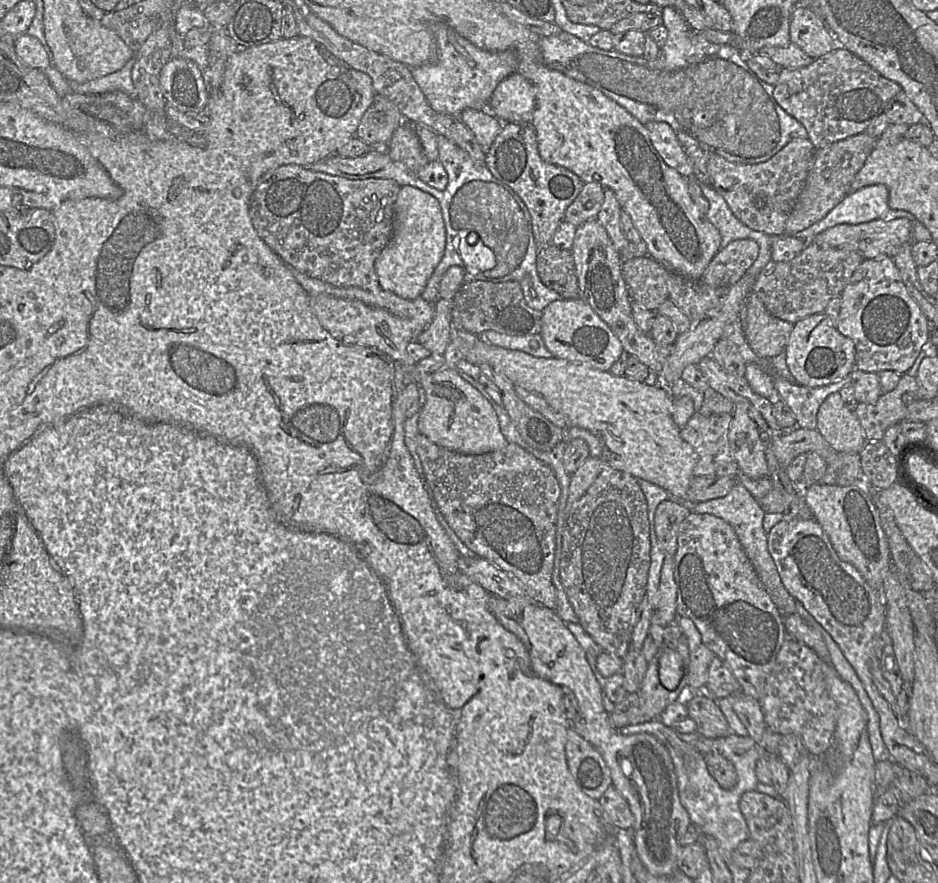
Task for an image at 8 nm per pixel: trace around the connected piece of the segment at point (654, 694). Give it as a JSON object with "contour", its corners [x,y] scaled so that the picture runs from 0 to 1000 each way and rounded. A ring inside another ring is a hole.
{"contour":[[[701,744],[691,751],[690,760],[681,779],[686,796],[690,800],[690,807],[694,814],[701,814],[708,803],[720,794],[730,794],[738,786],[733,776],[733,764],[727,755],[724,772],[721,779],[713,781],[703,770]]]}

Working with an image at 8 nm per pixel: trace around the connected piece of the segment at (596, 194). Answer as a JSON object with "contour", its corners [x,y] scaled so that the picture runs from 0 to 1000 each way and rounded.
{"contour":[[[638,206],[624,207],[618,220],[604,236],[602,249],[617,256],[635,249],[644,228],[645,213]]]}

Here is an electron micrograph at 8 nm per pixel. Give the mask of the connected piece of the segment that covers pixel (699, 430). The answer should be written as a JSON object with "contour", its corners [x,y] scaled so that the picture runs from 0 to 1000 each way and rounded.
{"contour":[[[742,467],[726,485],[726,495],[733,501],[740,512],[742,525],[740,539],[779,539],[784,540],[789,532],[777,505],[776,489],[780,477],[779,468],[749,471]]]}

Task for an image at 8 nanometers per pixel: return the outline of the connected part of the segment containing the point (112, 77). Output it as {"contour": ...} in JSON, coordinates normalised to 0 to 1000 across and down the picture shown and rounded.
{"contour":[[[141,66],[130,78],[122,83],[91,94],[74,93],[74,96],[82,106],[108,108],[116,104],[131,104],[143,110],[144,99],[140,88],[142,74]]]}

